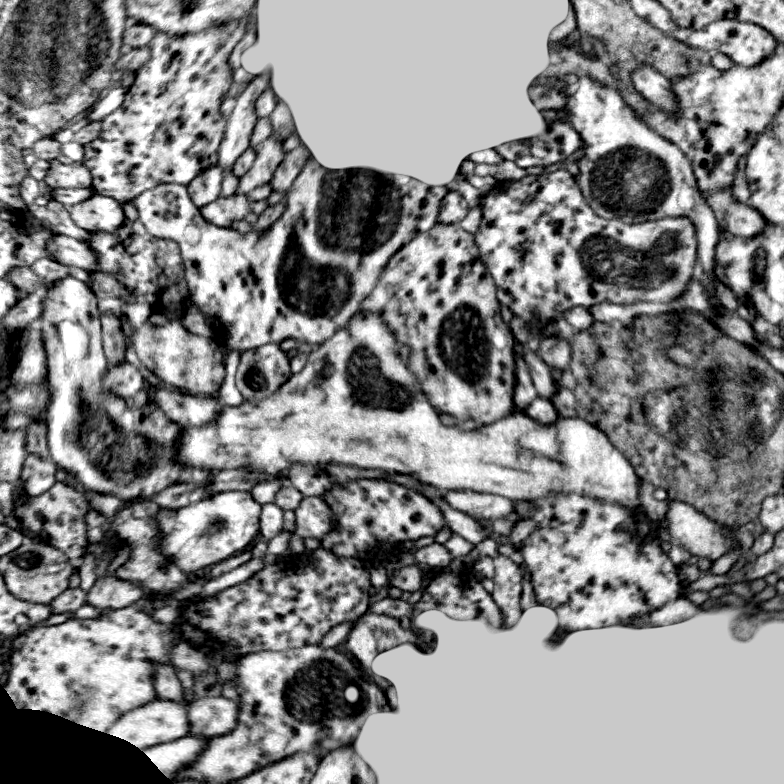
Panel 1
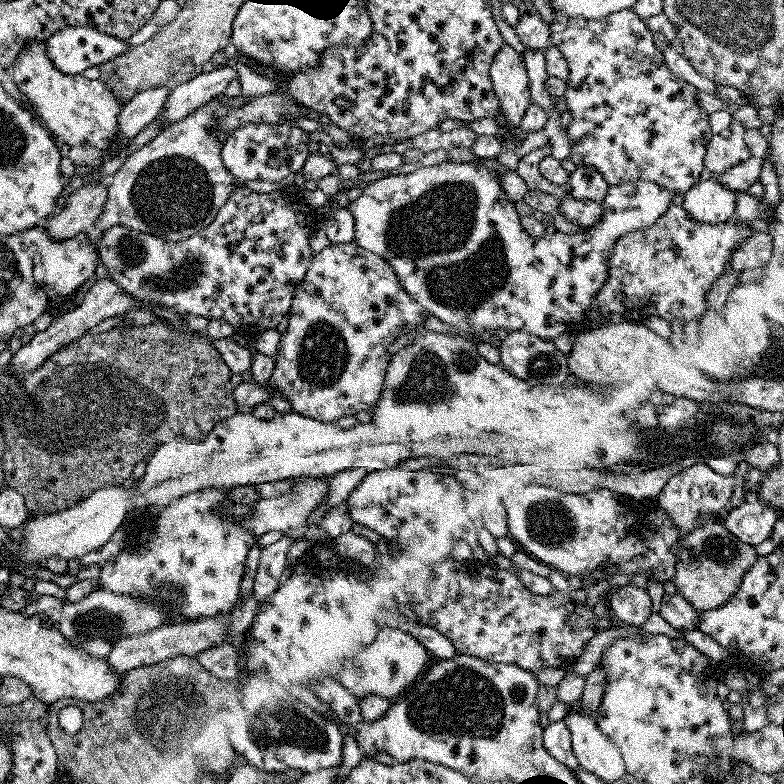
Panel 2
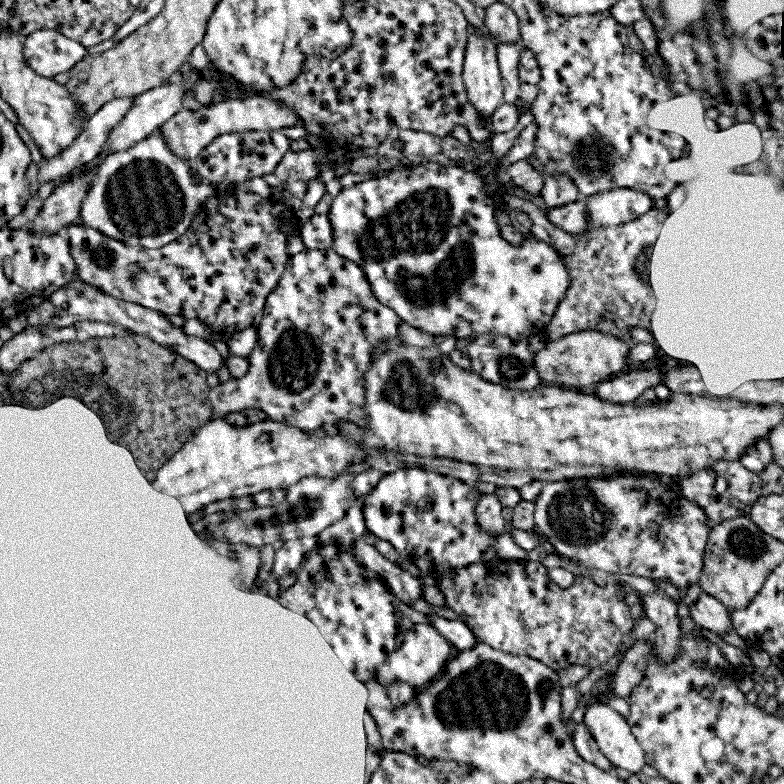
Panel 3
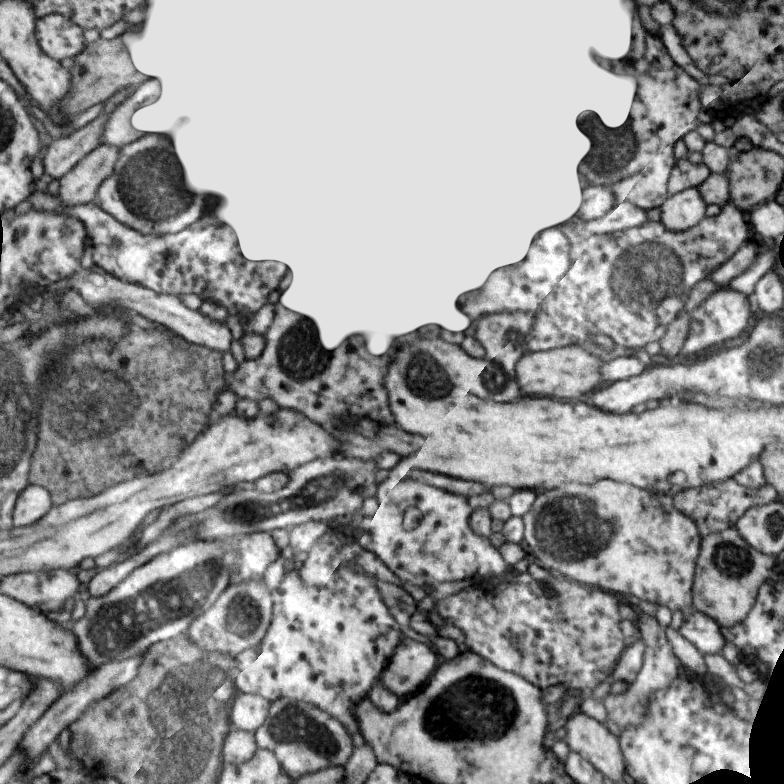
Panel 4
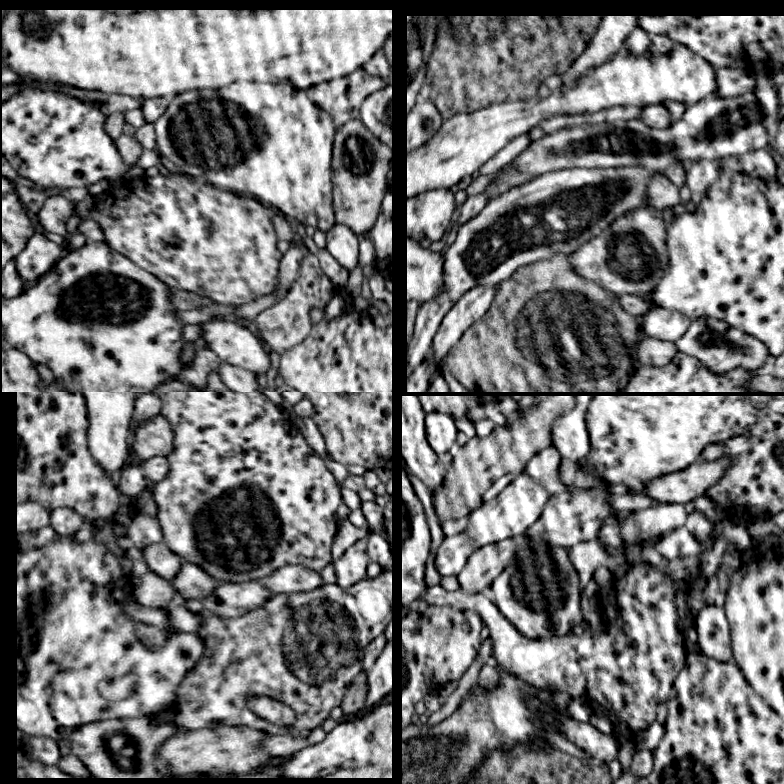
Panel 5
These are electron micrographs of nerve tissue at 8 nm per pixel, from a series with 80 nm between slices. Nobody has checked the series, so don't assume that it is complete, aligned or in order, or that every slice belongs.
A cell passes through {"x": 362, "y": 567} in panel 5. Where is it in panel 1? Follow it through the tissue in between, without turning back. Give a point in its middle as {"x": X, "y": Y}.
{"x": 99, "y": 214}

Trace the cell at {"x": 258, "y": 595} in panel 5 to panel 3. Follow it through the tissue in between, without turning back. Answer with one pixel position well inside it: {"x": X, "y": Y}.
{"x": 574, "y": 218}

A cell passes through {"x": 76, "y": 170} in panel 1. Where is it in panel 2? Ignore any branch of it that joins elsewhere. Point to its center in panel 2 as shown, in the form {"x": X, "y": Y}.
{"x": 722, "y": 155}

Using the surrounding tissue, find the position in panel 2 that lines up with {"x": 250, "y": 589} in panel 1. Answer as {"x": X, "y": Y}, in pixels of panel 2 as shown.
{"x": 523, "y": 596}

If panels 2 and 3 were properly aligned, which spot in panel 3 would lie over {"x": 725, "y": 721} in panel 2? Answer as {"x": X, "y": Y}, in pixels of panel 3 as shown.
{"x": 751, "y": 716}

